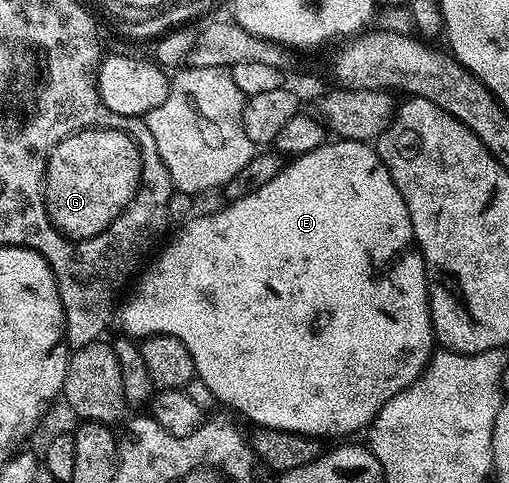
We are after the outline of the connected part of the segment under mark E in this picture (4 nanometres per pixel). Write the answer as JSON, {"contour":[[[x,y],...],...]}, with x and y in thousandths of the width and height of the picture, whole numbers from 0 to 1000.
{"contour":[[[646,290],[640,292],[639,300],[603,315],[595,323],[574,329],[566,340],[554,342],[546,362],[528,373],[517,387],[509,387],[507,393],[493,398],[491,404],[477,406],[475,412],[462,412],[438,427],[442,429],[436,435],[426,435],[420,443],[403,443],[397,451],[391,451],[391,447],[375,449],[369,460],[348,476],[348,493],[334,497],[332,511],[310,530],[308,542],[295,547],[293,567],[281,569],[283,565],[279,565],[275,569],[275,576],[279,576],[277,586],[269,592],[269,602],[253,619],[250,619],[251,615],[244,619],[242,631],[234,642],[234,667],[238,658],[238,675],[246,681],[240,685],[263,704],[291,700],[295,692],[334,692],[352,704],[360,704],[360,712],[367,712],[367,729],[375,729],[375,745],[387,764],[385,781],[391,785],[391,791],[395,783],[397,795],[438,839],[452,841],[458,849],[468,849],[477,863],[505,874],[497,878],[503,878],[507,884],[530,882],[542,890],[570,890],[582,899],[613,899],[617,903],[633,903],[631,899],[694,899],[699,890],[709,888],[709,892],[715,892],[731,876],[733,865],[743,853],[749,851],[752,836],[760,836],[760,828],[776,822],[786,807],[798,807],[827,776],[835,760],[843,756],[845,739],[855,725],[851,665],[843,652],[843,580],[835,573],[835,540],[827,536],[827,520],[815,513],[807,455],[800,447],[800,422],[792,414],[784,389],[776,389],[776,373],[768,373],[768,356],[760,356],[752,331],[727,296]]]}

